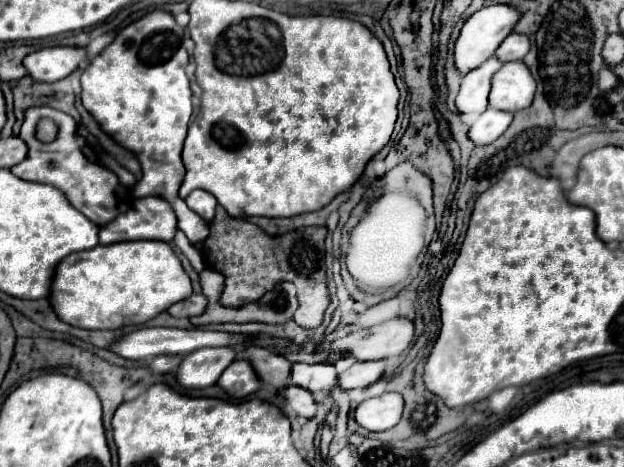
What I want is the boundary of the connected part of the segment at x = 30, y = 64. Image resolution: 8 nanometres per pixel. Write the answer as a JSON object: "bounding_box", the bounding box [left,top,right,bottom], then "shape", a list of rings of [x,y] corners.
{"bounding_box":[23,46,87,82],"shape":[[[47,46],[25,56],[23,66],[35,82],[57,82],[79,68],[87,56],[85,48],[77,46]]]}

